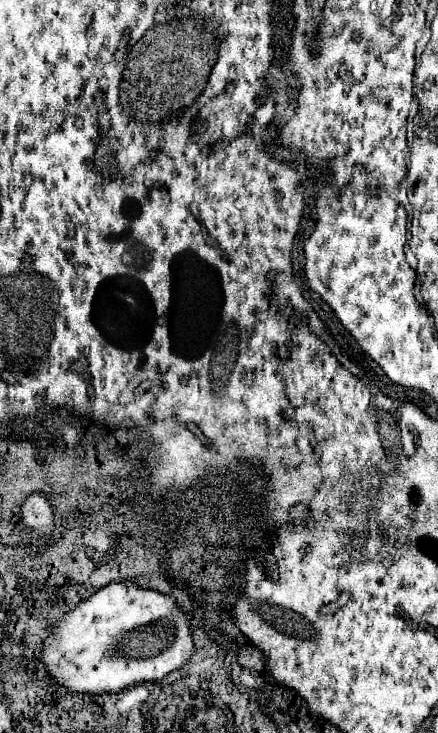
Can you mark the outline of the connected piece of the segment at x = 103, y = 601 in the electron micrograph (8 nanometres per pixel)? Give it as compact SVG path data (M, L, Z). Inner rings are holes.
M116 581L96 591L88 601L82 601L62 621L50 629L50 637L44 643L44 663L56 683L68 687L74 693L114 693L146 681L160 681L174 669L182 667L194 649L190 633L190 619L178 607L172 595L144 589L138 583Z

